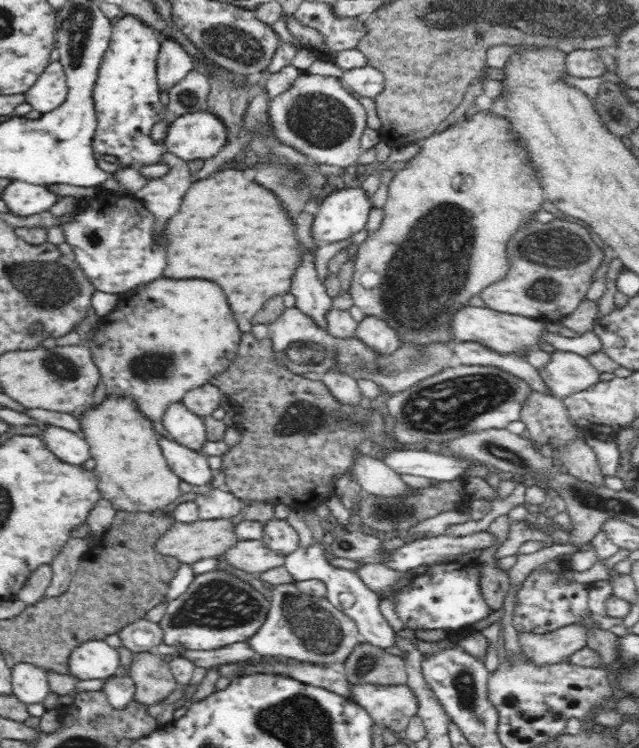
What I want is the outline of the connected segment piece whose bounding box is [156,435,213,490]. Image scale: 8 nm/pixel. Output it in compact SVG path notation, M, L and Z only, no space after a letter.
M158 435L156 442L160 445L168 466L182 481L199 486L202 490L210 485L213 470L204 454L182 446L176 441L170 441L169 437Z

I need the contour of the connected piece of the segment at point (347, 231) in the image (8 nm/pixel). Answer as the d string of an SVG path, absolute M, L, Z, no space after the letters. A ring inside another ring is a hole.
M362 188L338 190L314 211L312 238L318 246L346 240L364 229L372 208L372 202Z

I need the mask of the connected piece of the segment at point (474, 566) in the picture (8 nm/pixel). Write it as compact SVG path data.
M474 560L466 564L456 561L430 566L423 575L412 579L406 588L395 594L400 619L413 631L449 630L453 634L462 634L467 630L463 638L469 636L468 627L491 614L482 595L480 578L481 568Z

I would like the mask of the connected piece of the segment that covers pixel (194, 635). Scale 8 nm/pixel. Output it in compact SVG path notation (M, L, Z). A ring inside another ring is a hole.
M214 570L200 574L194 578L184 594L180 594L172 602L168 602L166 614L158 623L164 631L162 643L168 644L168 646L179 645L184 649L209 651L224 648L234 642L244 642L244 638L250 638L252 634L256 634L256 630L260 630L260 626L265 622L264 618L267 618L270 606L271 602L268 602L262 593L228 571Z

